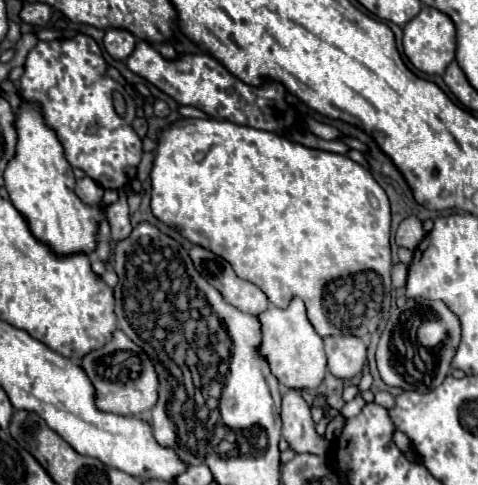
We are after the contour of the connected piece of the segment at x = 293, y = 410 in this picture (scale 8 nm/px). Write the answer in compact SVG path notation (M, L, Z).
M288 390L282 396L282 422L282 436L294 452L310 452L318 456L328 454L330 442L318 436L310 414L310 404L298 390Z

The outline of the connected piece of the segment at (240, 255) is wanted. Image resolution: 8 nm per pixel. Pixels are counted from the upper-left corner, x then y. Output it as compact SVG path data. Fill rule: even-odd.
M184 118L174 122L172 126L164 128L158 132L158 146L156 146L156 156L152 162L152 172L150 172L150 182L152 182L152 214L164 222L166 226L172 226L178 230L184 238L188 238L192 244L198 244L202 248L208 248L210 252L216 252L216 256L224 258L226 262L232 264L234 272L256 284L270 300L270 304L284 308L288 306L288 300L292 296L300 296L306 304L306 314L310 324L320 336L334 336L334 334L352 334L360 338L368 338L378 322L388 316L390 312L390 204L386 192L380 188L380 184L372 178L372 174L350 160L348 156L342 154L332 154L324 150L314 150L306 148L298 142L292 142L276 132L266 132L266 130L256 130L250 126L240 126L232 124L226 120L214 120L214 118ZM344 280L344 286L336 284L336 290L342 292L338 294L336 290L330 292L330 284Z

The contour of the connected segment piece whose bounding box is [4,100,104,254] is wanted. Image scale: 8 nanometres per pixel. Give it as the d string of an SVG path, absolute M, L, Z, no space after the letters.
M22 100L16 110L16 152L4 170L4 186L10 202L26 216L32 234L46 242L56 254L92 252L96 248L96 228L104 218L100 208L84 204L74 192L74 172L64 156L64 148L56 132L46 124L38 102Z

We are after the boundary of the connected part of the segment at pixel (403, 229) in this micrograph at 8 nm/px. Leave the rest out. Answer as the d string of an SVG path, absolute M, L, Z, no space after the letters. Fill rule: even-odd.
M410 216L400 222L400 226L396 230L396 244L398 246L406 246L406 248L414 250L422 238L424 238L422 222L416 216Z

